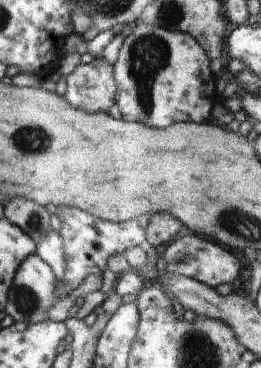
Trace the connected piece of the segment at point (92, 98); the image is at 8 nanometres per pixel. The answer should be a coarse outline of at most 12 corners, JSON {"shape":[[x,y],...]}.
{"shape":[[113,63],[78,65],[63,95],[73,108],[106,112],[115,103]]}

